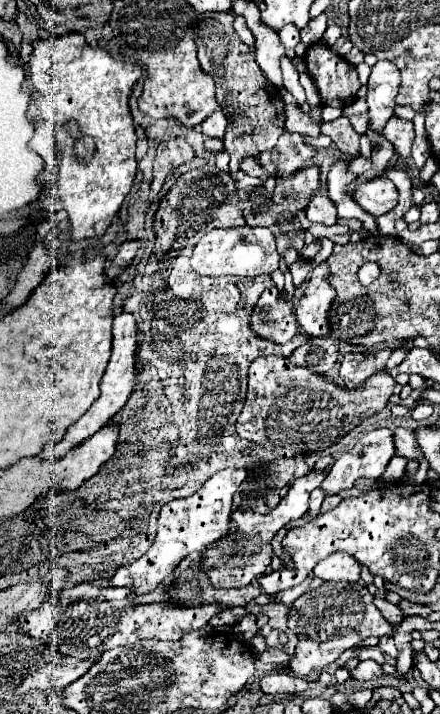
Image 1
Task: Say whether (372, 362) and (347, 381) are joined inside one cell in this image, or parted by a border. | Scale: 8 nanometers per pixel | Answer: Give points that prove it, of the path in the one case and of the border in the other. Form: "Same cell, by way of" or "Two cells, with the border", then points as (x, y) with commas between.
Same cell, by way of (352, 376), (346, 380)

